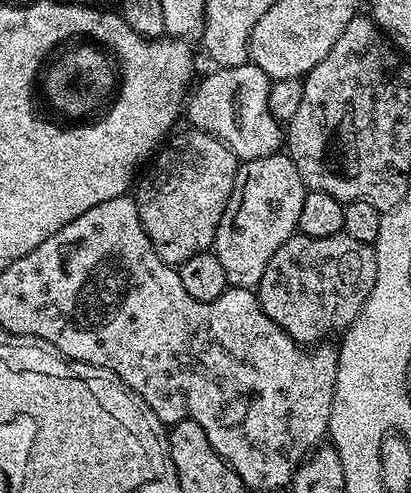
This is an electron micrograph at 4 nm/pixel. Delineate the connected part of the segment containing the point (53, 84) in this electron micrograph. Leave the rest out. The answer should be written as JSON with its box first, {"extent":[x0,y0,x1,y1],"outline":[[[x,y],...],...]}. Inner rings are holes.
{"extent":[41,42,119,120],"outline":[[[79,42],[75,45],[62,49],[57,58],[52,57],[44,67],[41,74],[41,90],[48,104],[57,112],[65,114],[71,120],[79,120],[81,116],[87,115],[91,108],[89,106],[89,90],[95,100],[112,95],[119,83],[119,76],[112,57],[94,43]]]}

